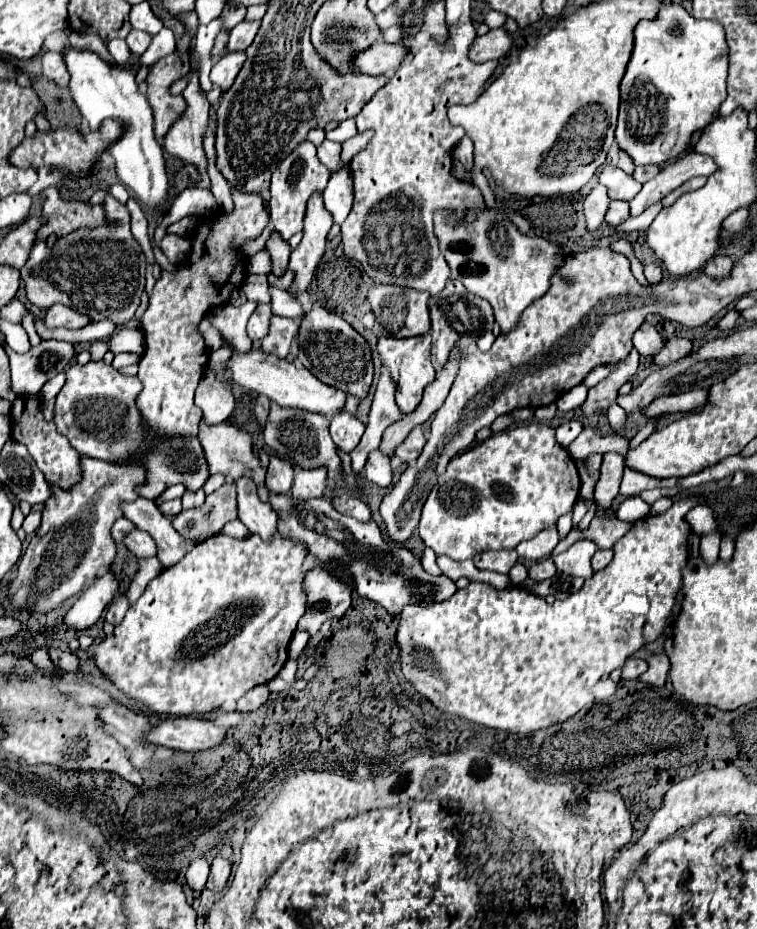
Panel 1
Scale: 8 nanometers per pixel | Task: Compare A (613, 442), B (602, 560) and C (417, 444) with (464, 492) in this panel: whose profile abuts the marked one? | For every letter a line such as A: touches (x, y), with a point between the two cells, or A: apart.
A: touches (570, 455)
B: apart
C: apart

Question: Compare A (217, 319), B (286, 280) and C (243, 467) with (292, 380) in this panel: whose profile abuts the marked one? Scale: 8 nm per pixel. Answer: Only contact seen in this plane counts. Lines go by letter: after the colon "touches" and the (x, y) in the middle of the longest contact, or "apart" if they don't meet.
A: touches (245, 351)
B: apart
C: apart

